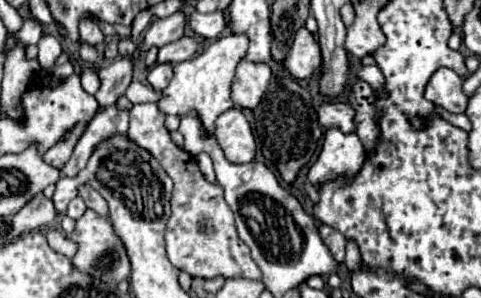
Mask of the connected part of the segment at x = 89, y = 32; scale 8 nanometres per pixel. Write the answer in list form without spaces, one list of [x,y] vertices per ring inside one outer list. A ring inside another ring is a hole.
[[[85,18],[85,20],[81,22],[79,32],[81,32],[81,40],[87,42],[87,44],[93,44],[93,46],[95,46],[95,44],[101,44],[101,42],[105,40],[101,28],[99,28],[91,18]]]

